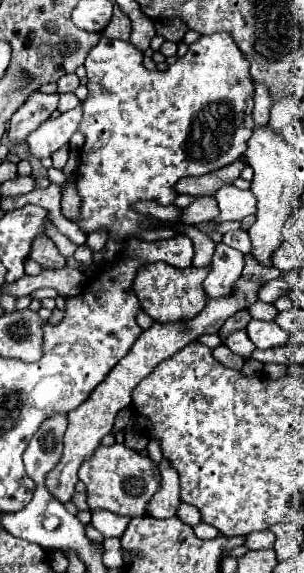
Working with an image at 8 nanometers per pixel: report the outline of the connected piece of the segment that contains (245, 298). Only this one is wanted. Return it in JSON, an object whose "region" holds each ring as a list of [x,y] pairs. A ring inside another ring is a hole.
{"region":[[[239,277],[239,283],[235,285],[235,295],[227,295],[223,299],[209,299],[205,309],[189,321],[171,321],[171,323],[155,321],[147,331],[143,331],[139,335],[139,339],[133,343],[133,349],[129,349],[129,353],[111,369],[107,379],[89,395],[89,399],[85,403],[81,403],[75,411],[69,413],[69,425],[67,425],[67,431],[63,437],[63,455],[61,455],[59,463],[55,465],[55,469],[51,469],[47,473],[47,489],[51,491],[51,495],[55,495],[55,499],[59,499],[61,503],[71,501],[71,497],[75,493],[75,485],[77,485],[77,469],[81,467],[85,457],[89,457],[101,445],[101,439],[107,433],[111,433],[113,421],[115,421],[115,415],[119,413],[119,409],[123,409],[131,403],[133,387],[141,379],[145,379],[161,361],[165,361],[167,357],[171,357],[173,353],[177,353],[179,349],[189,345],[191,341],[199,339],[201,335],[219,333],[219,327],[231,315],[235,315],[241,309],[249,309],[251,303],[257,301],[259,289],[261,289],[261,283]]]}

